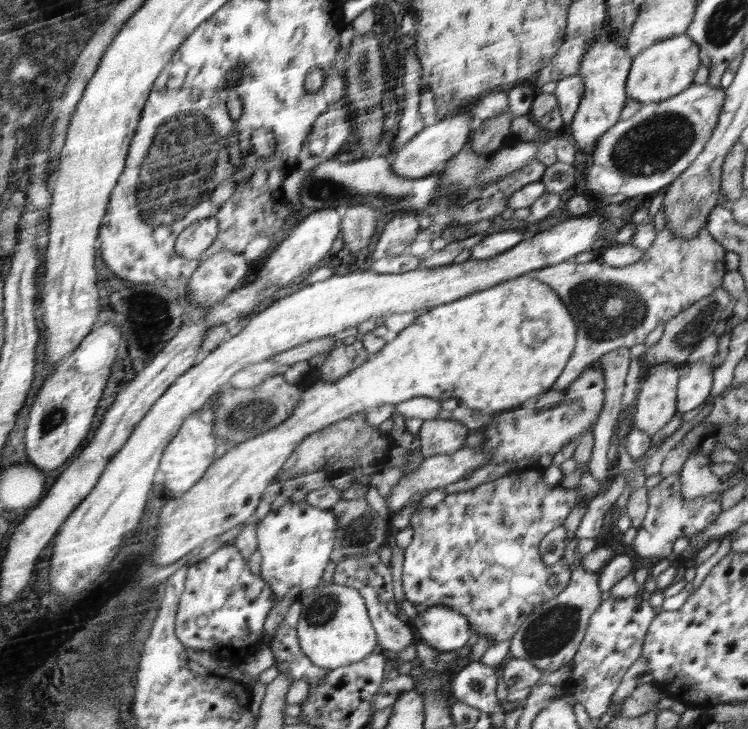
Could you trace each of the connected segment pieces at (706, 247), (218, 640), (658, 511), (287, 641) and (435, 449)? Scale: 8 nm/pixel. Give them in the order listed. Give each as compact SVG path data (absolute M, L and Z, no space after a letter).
M668 229L658 232L651 247L631 265L615 267L595 259L586 263L562 264L528 272L559 293L577 323L577 344L570 368L562 372L549 390L564 393L585 368L598 363L615 348L644 343L656 326L666 324L701 298L720 289L726 274L726 248L712 233L702 230L693 239L683 239Z
M226 544L191 565L175 619L176 636L186 648L210 652L217 660L228 660L235 668L260 649L260 634L275 599L262 576L254 576L237 545Z
M678 473L664 477L656 487L648 493L648 510L644 521L638 529L631 547L638 556L673 557L672 545L678 538L688 538L704 531L706 527L718 519L721 509L721 499L712 493L699 496L697 499L685 499L681 493L680 475Z
M300 598L295 600L280 623L278 630L270 642L274 658L274 666L278 674L291 678L291 683L300 678L307 678L310 687L321 683L330 674L330 670L322 669L309 659L301 650L297 637L297 622L301 613Z
M432 419L424 421L417 434L422 446L419 455L424 459L437 455L452 455L463 449L471 431L459 421Z

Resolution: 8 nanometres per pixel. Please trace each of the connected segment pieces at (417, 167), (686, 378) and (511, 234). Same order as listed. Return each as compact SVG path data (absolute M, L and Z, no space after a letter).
M466 112L448 115L438 120L435 124L426 126L414 135L402 148L394 151L391 168L405 179L421 179L423 176L432 174L436 167L456 156L464 146L469 143L472 130L470 129L470 115Z
M683 364L681 383L678 384L678 409L686 413L700 407L710 396L712 388L712 366L703 364Z
M507 229L502 232L493 233L472 248L468 258L474 260L494 259L498 255L509 251L512 247L516 247L523 240L522 230L520 229Z

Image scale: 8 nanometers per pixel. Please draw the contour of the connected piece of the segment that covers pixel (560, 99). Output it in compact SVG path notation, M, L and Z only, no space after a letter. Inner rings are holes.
M572 75L558 81L553 92L561 110L564 126L573 122L573 116L585 94L584 80L580 75Z

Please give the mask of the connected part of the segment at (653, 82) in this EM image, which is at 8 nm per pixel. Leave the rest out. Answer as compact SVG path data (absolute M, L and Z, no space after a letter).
M686 34L676 35L655 43L647 51L632 58L632 68L626 84L626 92L631 99L644 103L657 103L661 100L680 95L686 88L692 86L694 74L701 64L700 46Z

